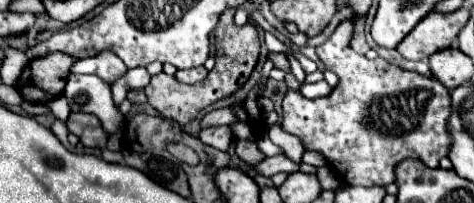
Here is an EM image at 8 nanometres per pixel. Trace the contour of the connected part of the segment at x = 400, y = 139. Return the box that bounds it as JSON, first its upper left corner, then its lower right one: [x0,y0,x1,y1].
[282,21,452,187]

